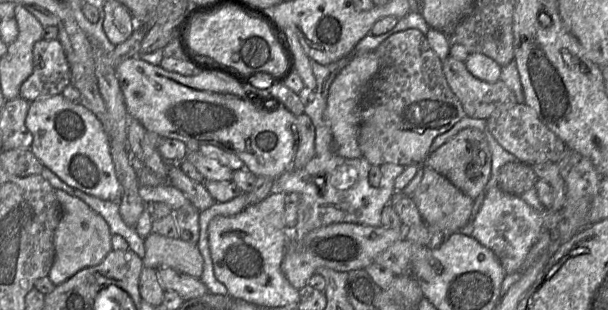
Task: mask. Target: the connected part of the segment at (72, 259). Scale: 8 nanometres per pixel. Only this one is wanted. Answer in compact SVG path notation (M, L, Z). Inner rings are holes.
M55 189L55 195L62 208L62 217L53 234L55 256L48 277L54 285L60 285L78 271L96 266L113 250L111 232L105 219L81 199Z

